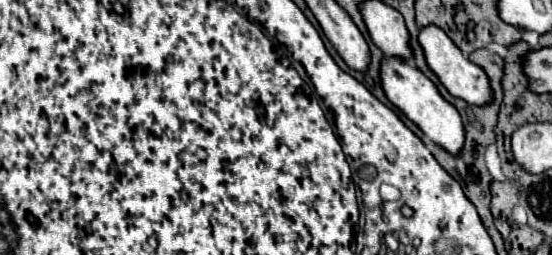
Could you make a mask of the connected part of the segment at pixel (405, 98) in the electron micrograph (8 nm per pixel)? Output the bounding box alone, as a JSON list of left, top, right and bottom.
[381,57,465,155]

